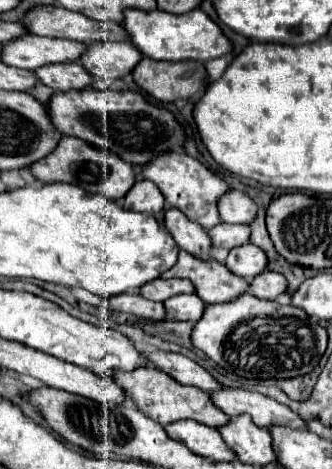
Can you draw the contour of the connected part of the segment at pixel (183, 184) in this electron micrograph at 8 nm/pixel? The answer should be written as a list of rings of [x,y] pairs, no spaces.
[[[166,151],[166,155],[158,155],[158,159],[146,163],[146,167],[142,167],[142,177],[148,181],[154,181],[158,185],[158,189],[162,191],[162,195],[166,197],[168,205],[178,207],[188,219],[202,225],[206,231],[210,227],[214,227],[216,223],[220,223],[220,217],[216,211],[216,201],[222,193],[228,191],[228,185],[220,177],[216,177],[210,169],[206,169],[202,163],[198,163],[196,159],[192,159],[184,153]]]

